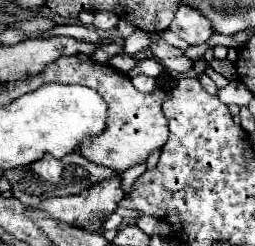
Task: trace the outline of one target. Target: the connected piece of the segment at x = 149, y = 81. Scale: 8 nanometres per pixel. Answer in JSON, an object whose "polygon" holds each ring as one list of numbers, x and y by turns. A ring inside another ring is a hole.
{"polygon":[[136,75,136,77,132,77,132,83,134,83,134,87,136,87,138,91,142,91,142,93,152,93,154,87,156,87,156,81,154,81,152,77,146,77,146,75]]}

